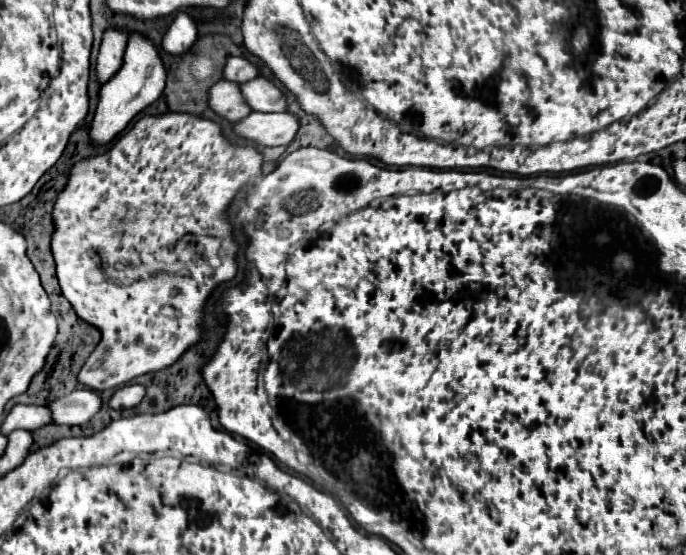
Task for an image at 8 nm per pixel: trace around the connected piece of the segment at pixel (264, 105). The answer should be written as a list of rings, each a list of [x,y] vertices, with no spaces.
[[[258,76],[250,82],[240,84],[240,92],[244,102],[254,112],[284,112],[286,110],[284,94],[268,78]]]

